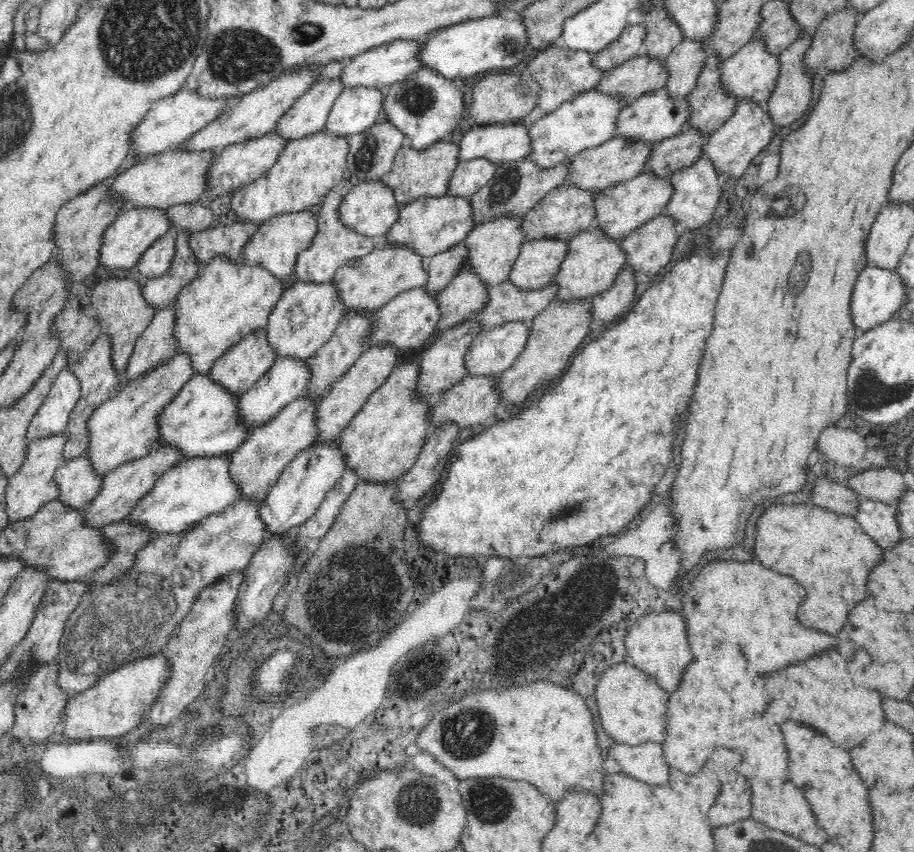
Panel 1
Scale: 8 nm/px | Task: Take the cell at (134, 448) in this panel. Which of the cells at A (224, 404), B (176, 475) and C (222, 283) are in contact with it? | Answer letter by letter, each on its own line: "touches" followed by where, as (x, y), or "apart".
A: touches (166, 404)
B: apart
C: touches (188, 360)

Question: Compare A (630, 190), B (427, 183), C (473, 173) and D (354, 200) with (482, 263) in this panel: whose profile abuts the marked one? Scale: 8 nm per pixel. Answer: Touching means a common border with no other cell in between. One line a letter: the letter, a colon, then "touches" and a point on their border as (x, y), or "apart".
A: apart
B: apart
C: apart
D: apart

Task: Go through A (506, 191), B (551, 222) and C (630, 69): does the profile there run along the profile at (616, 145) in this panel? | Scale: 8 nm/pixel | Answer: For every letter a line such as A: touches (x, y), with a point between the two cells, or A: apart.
A: touches (568, 170)
B: touches (581, 187)
C: apart

